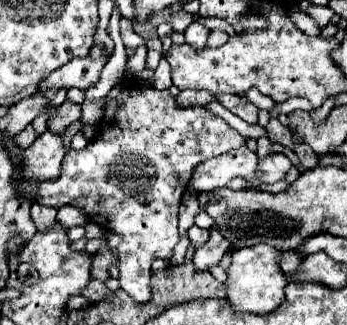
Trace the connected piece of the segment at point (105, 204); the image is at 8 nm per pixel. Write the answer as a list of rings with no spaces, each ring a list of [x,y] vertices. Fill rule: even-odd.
[[[123,80],[121,84],[123,92],[115,98],[107,98],[105,102],[99,134],[87,144],[87,148],[80,151],[69,150],[57,180],[43,182],[37,186],[35,202],[53,208],[61,208],[65,204],[77,206],[93,222],[99,222],[101,228],[115,232],[121,238],[121,244],[117,246],[117,268],[121,288],[137,302],[147,302],[151,298],[149,278],[153,260],[171,258],[173,248],[179,242],[179,204],[189,186],[193,168],[209,158],[221,156],[233,148],[243,146],[247,138],[243,138],[223,118],[215,116],[205,106],[181,108],[167,90],[159,92],[153,86],[141,84],[139,80]]]

